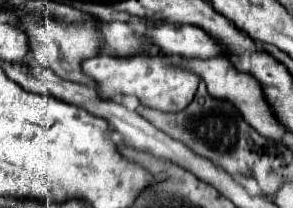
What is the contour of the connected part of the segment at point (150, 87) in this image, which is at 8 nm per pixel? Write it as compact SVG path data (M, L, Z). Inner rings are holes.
M98 54L92 56L90 60L82 60L82 72L96 82L96 90L102 98L110 100L116 94L122 96L136 96L142 106L156 108L162 112L178 112L184 110L198 88L200 78L188 70L180 70L178 66L168 64L162 58L114 58L108 54Z

